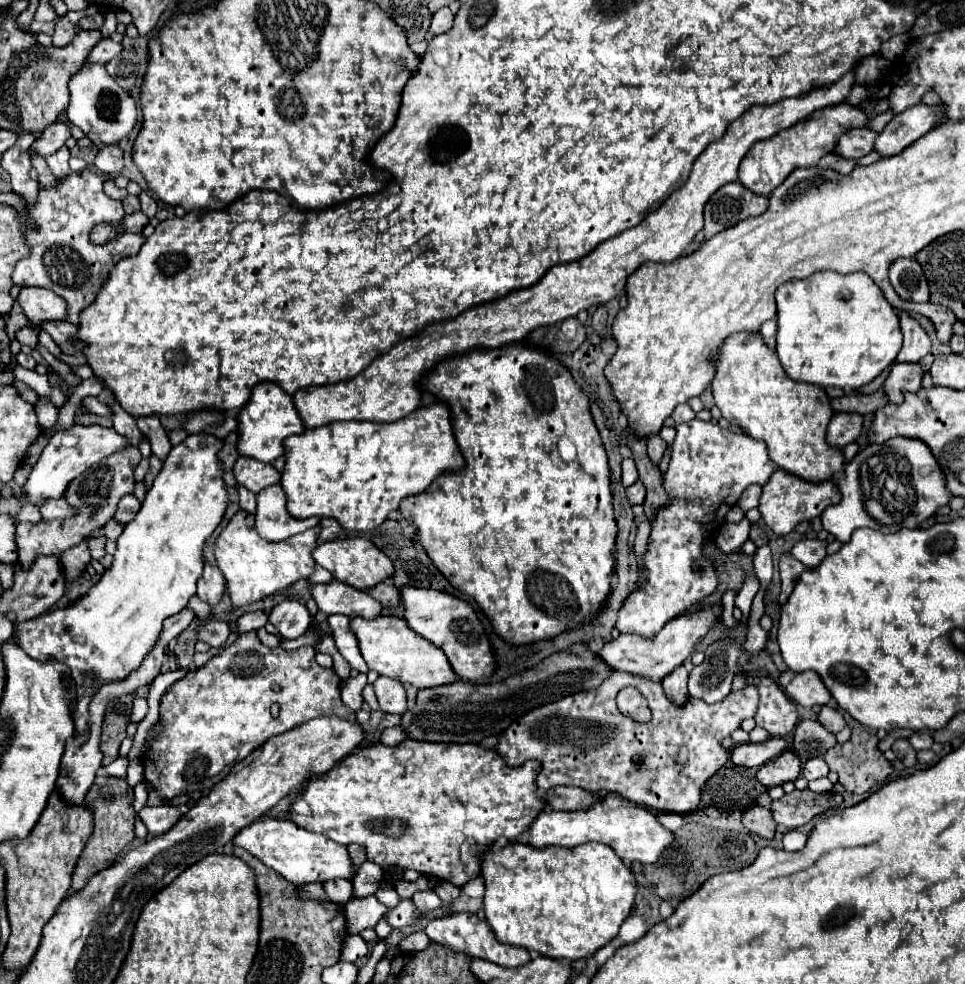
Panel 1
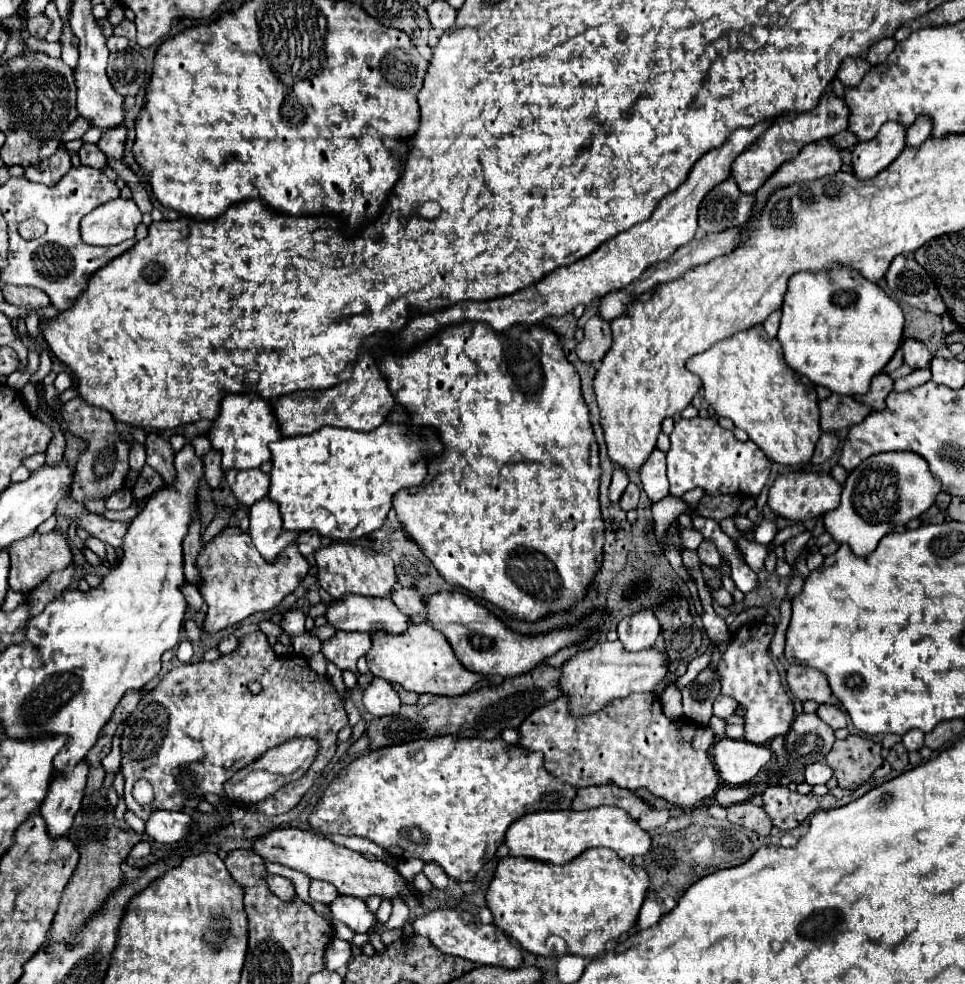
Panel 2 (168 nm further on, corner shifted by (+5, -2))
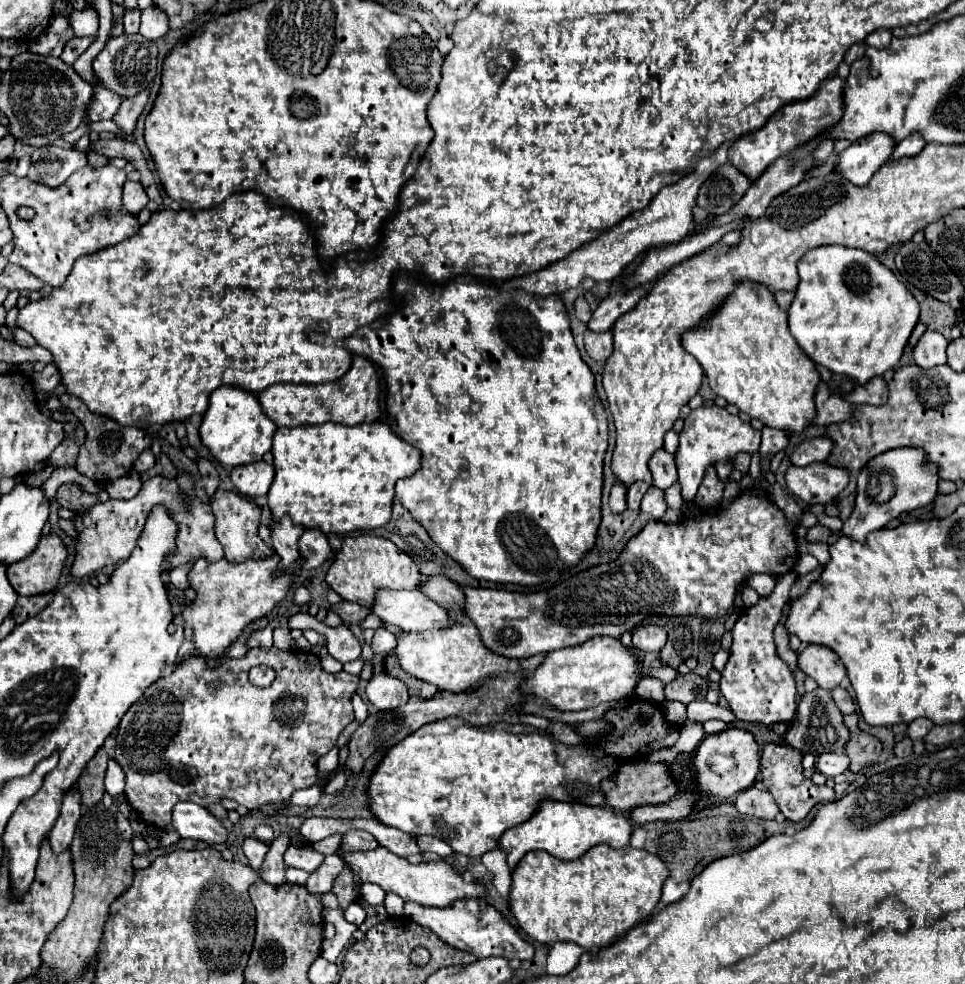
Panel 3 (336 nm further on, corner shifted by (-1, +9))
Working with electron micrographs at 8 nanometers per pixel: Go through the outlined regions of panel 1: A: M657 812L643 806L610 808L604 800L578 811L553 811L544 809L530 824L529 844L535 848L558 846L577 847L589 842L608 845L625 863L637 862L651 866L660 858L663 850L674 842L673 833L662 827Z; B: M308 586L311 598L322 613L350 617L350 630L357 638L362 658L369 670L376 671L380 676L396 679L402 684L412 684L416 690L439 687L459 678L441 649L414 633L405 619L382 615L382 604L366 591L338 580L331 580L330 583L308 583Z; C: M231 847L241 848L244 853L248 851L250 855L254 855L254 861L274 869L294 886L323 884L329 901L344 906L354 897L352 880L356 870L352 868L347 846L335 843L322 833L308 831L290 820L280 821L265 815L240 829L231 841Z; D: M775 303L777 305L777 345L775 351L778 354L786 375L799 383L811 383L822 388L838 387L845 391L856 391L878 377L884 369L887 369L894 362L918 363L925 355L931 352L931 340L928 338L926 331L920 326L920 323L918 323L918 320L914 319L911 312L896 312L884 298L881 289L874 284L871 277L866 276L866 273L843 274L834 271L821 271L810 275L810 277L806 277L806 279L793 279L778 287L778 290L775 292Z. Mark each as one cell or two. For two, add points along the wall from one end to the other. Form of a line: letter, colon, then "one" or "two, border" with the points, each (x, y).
A: one
B: two, border (381, 614), (371, 619), (357, 616), (351, 620)
C: two, border (351, 880), (336, 877), (328, 879), (323, 884)
D: two, border (897, 312), (900, 332), (902, 334), (902, 344), (897, 352), (895, 361)

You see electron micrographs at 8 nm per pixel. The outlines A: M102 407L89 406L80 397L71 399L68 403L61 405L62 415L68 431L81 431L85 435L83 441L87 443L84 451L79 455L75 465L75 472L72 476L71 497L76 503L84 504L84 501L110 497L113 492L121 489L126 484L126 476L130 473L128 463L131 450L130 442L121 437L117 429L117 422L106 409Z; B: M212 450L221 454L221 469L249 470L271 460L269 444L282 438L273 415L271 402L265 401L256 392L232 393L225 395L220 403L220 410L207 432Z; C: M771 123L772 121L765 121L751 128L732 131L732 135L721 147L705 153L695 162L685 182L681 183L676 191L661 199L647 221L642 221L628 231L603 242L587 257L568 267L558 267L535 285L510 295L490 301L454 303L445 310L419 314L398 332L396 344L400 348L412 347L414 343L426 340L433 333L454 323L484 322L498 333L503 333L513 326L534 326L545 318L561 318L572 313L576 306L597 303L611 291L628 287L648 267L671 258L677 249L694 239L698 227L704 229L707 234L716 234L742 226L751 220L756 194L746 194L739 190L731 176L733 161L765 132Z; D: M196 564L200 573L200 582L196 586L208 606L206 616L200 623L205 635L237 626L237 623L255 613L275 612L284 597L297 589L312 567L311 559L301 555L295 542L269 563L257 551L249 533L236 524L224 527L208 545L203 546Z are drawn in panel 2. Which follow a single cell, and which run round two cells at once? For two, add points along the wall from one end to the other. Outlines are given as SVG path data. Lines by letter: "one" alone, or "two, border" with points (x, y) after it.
A: one
B: one
C: two, border (730, 176), (715, 185), (698, 204), (698, 226)
D: one

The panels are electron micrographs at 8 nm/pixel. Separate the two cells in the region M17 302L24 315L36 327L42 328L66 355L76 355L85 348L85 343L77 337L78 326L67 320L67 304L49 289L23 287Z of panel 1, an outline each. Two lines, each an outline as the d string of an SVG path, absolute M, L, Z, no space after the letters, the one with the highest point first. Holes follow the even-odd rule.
M23 287L18 295L17 302L24 315L36 327L42 323L67 320L67 304L49 289L37 287Z
M68 320L42 323L41 328L52 336L66 355L76 355L85 348L85 343L77 337L78 326L69 323Z

